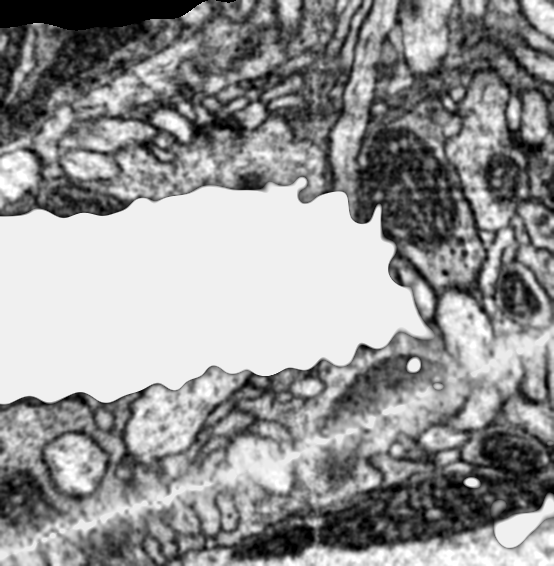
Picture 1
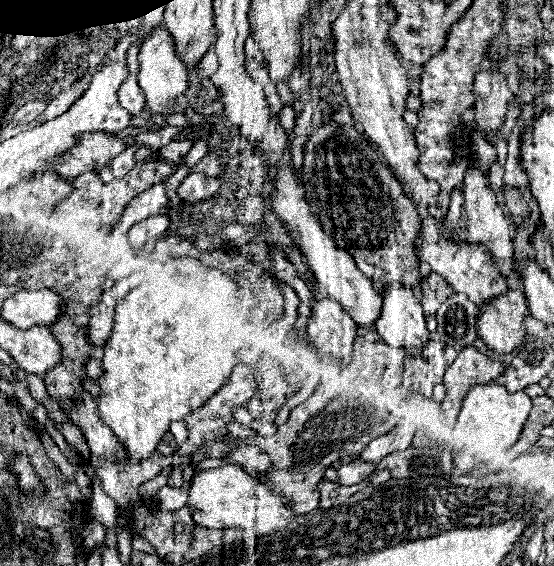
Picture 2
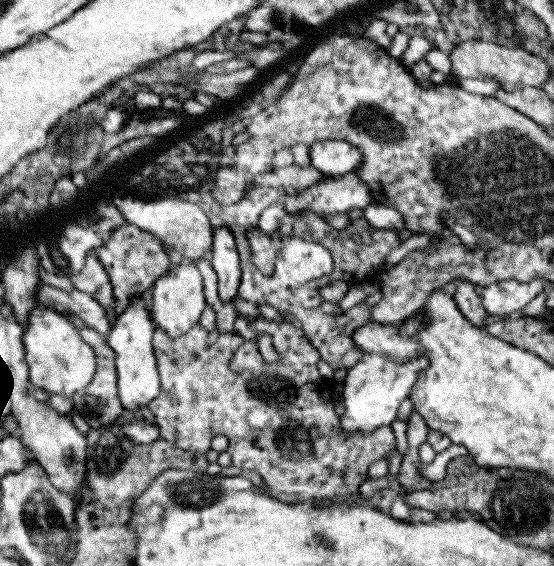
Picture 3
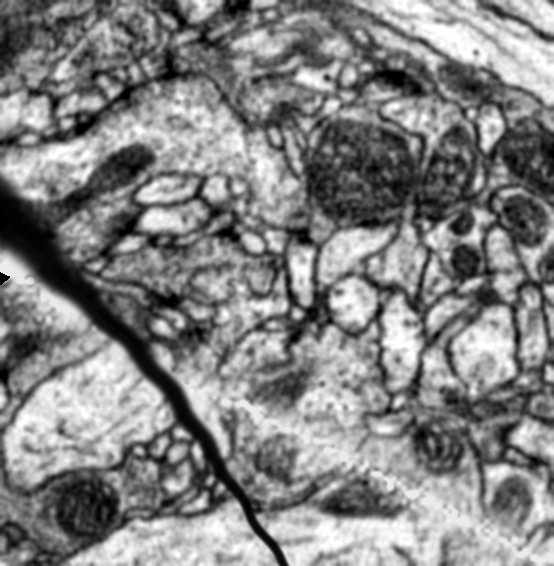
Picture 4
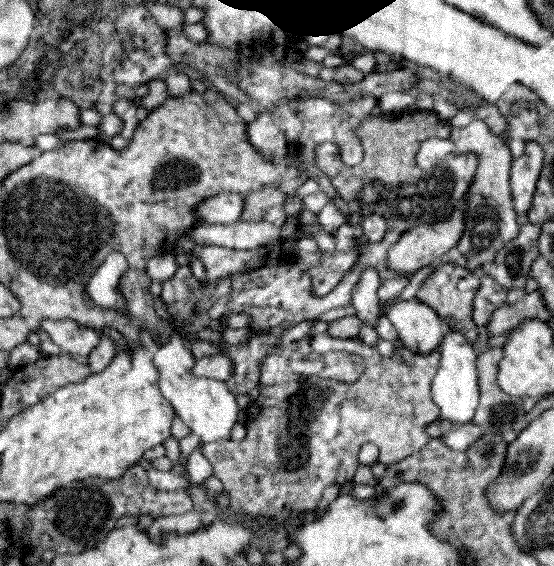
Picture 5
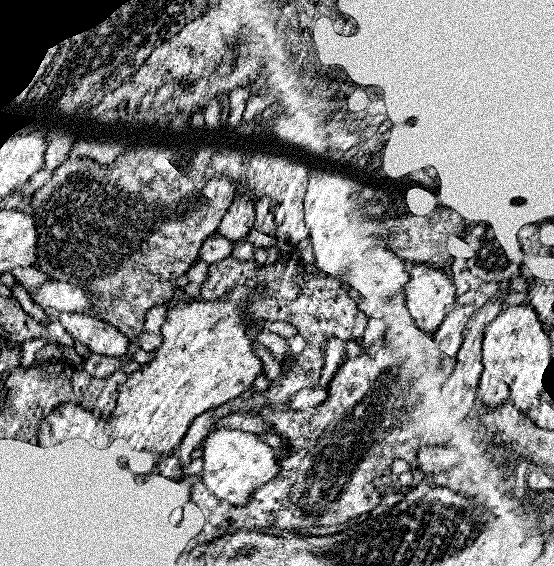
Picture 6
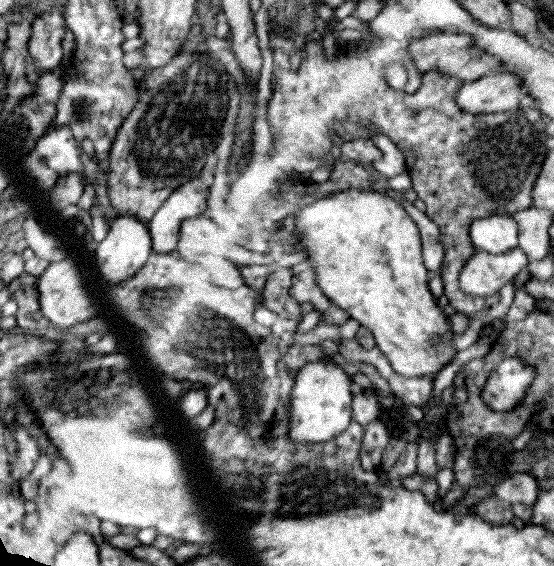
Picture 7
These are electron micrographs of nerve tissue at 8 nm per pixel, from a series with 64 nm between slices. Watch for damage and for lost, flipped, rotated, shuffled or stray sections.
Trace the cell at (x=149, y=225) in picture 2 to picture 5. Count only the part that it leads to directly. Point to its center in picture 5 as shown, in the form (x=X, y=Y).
(x=223, y=210)

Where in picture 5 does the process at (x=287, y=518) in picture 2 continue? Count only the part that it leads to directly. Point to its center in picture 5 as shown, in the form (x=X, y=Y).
(x=205, y=405)

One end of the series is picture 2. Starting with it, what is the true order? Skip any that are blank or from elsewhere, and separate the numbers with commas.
2, 7, 1, 6, 4, 3, 5

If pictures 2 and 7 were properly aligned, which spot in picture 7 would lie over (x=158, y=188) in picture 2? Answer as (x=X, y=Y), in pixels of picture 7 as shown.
(x=351, y=108)

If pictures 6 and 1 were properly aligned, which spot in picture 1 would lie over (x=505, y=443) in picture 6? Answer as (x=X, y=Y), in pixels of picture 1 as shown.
(x=540, y=442)

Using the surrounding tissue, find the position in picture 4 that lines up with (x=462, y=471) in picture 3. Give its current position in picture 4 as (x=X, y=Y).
(x=139, y=473)

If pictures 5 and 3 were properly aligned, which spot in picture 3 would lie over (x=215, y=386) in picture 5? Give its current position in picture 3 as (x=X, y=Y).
(x=368, y=359)

